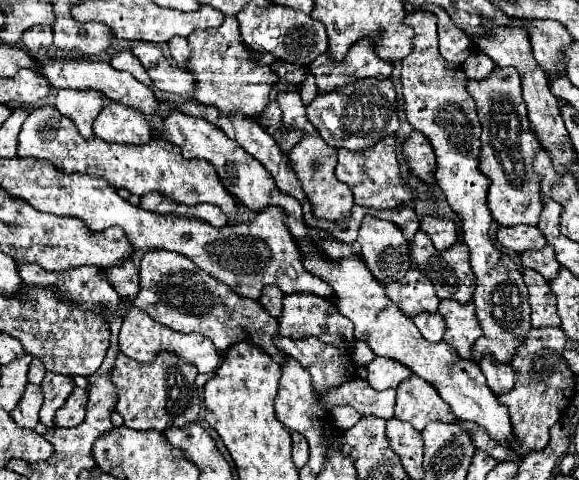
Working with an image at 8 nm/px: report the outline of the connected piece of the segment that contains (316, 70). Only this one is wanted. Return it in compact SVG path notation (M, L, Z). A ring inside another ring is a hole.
M357 40L347 56L341 62L331 60L329 52L311 62L311 72L317 78L319 92L331 92L331 88L341 88L343 84L351 84L357 78L389 78L393 72L393 64L381 60L377 54L377 46L373 40Z

